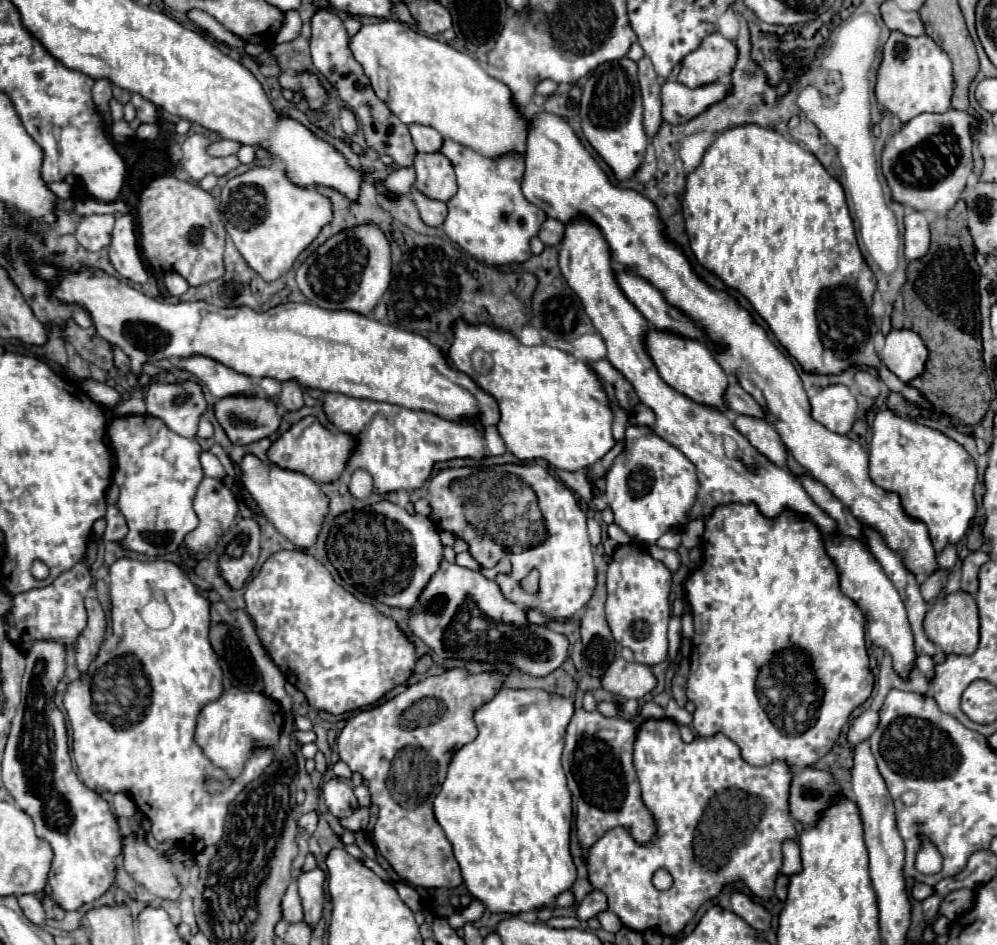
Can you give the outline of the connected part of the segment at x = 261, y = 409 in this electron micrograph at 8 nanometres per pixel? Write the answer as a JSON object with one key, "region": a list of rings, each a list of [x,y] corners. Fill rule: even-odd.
{"region":[[[227,396],[213,404],[213,412],[233,444],[269,438],[281,426],[279,410],[267,396]]]}

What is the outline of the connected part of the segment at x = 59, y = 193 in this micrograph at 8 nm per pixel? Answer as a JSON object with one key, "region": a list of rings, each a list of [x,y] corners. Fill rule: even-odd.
{"region":[[[65,181],[49,183],[47,186],[60,199],[67,199],[72,194],[72,187]]]}

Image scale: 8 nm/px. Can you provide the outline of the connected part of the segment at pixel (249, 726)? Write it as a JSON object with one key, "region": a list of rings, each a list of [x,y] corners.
{"region":[[[229,688],[223,692],[223,696],[203,708],[197,722],[195,740],[207,754],[207,758],[219,766],[225,768],[229,778],[237,778],[241,774],[241,768],[245,760],[253,754],[257,746],[269,746],[275,748],[281,732],[281,724],[285,720],[285,712],[281,706],[271,700],[265,694],[257,692],[241,692],[237,688]]]}

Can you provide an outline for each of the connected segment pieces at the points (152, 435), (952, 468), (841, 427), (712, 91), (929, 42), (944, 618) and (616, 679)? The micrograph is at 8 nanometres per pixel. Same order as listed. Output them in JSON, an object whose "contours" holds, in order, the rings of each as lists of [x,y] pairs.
{"contours":[[[[153,416],[113,418],[109,424],[109,438],[111,450],[117,456],[113,480],[121,488],[117,506],[129,526],[121,546],[147,556],[175,552],[185,534],[197,528],[193,496],[203,480],[199,464],[201,446],[195,438],[183,438],[169,432],[169,428],[165,428],[161,420],[153,420]]],[[[879,410],[871,430],[871,480],[889,492],[897,492],[905,512],[927,524],[935,552],[941,552],[947,544],[957,544],[967,534],[969,522],[977,510],[973,496],[977,470],[969,452],[943,432],[901,418],[893,410]]],[[[843,384],[821,388],[811,398],[811,416],[837,434],[847,434],[855,422],[857,400]]],[[[669,80],[661,88],[663,120],[669,124],[685,124],[705,112],[709,106],[721,102],[731,92],[731,80],[717,80],[701,88],[685,88]]],[[[891,32],[885,46],[883,58],[877,70],[875,80],[875,98],[877,104],[897,116],[901,122],[909,122],[917,114],[931,112],[943,114],[951,106],[953,92],[953,70],[951,60],[937,46],[933,38],[923,36],[905,36],[901,32]]],[[[959,590],[937,600],[927,610],[923,628],[929,640],[937,644],[945,654],[973,654],[979,644],[979,618],[977,618],[977,604],[973,596]]],[[[617,658],[609,666],[609,672],[605,672],[605,680],[601,680],[601,684],[617,696],[639,700],[657,686],[657,678],[649,666]]]]}

